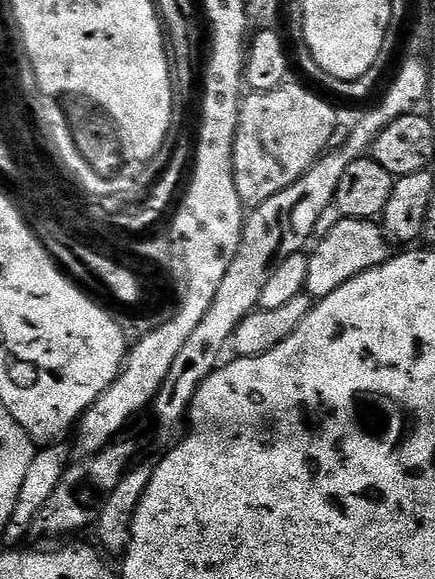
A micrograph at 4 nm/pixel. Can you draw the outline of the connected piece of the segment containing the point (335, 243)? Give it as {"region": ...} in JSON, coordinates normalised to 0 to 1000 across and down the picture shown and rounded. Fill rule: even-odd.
{"region":[[[782,378],[777,387],[749,408],[726,415],[729,428],[708,435],[703,504],[722,518],[747,516],[779,492],[807,485],[807,478],[825,478],[844,465],[862,465],[897,447],[897,408],[864,383],[846,378]],[[867,390],[867,392],[864,392]]]}

